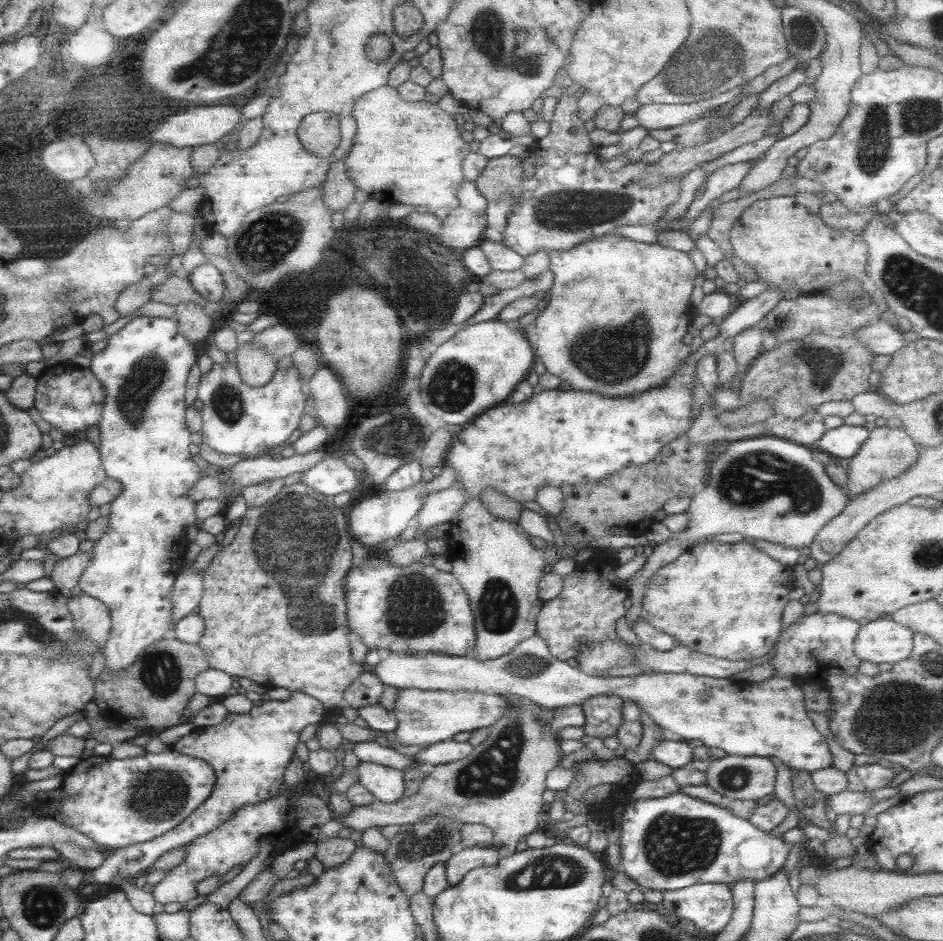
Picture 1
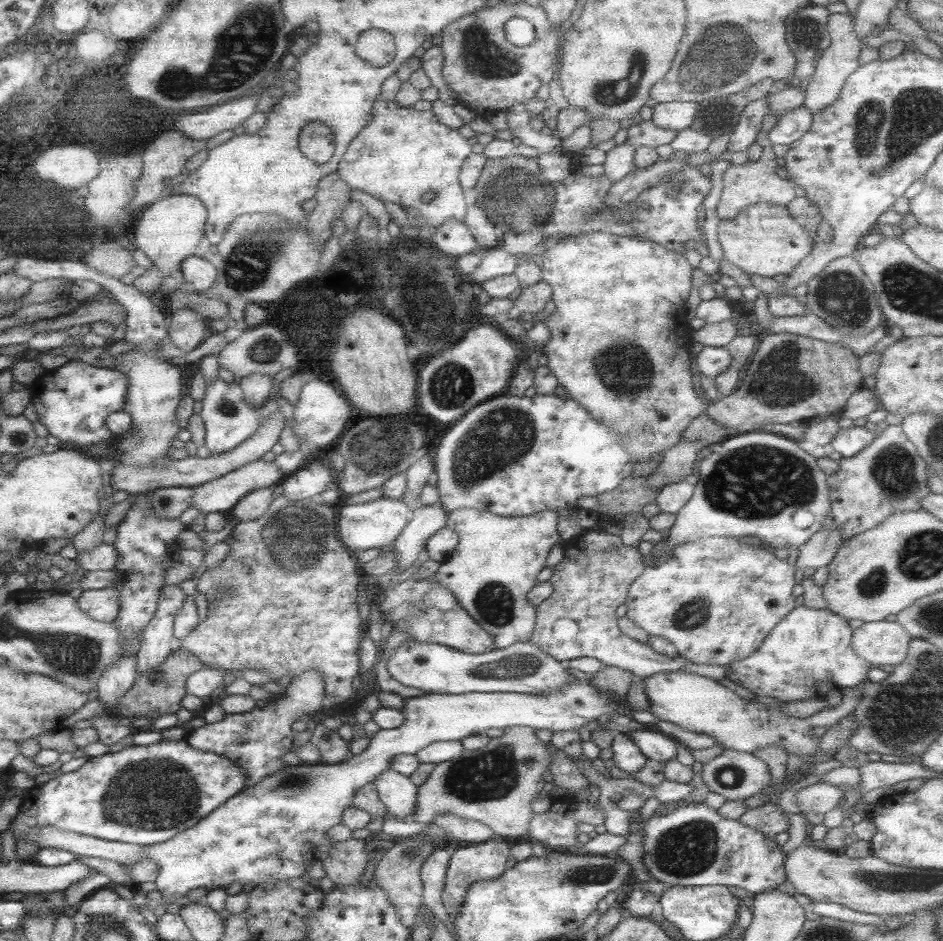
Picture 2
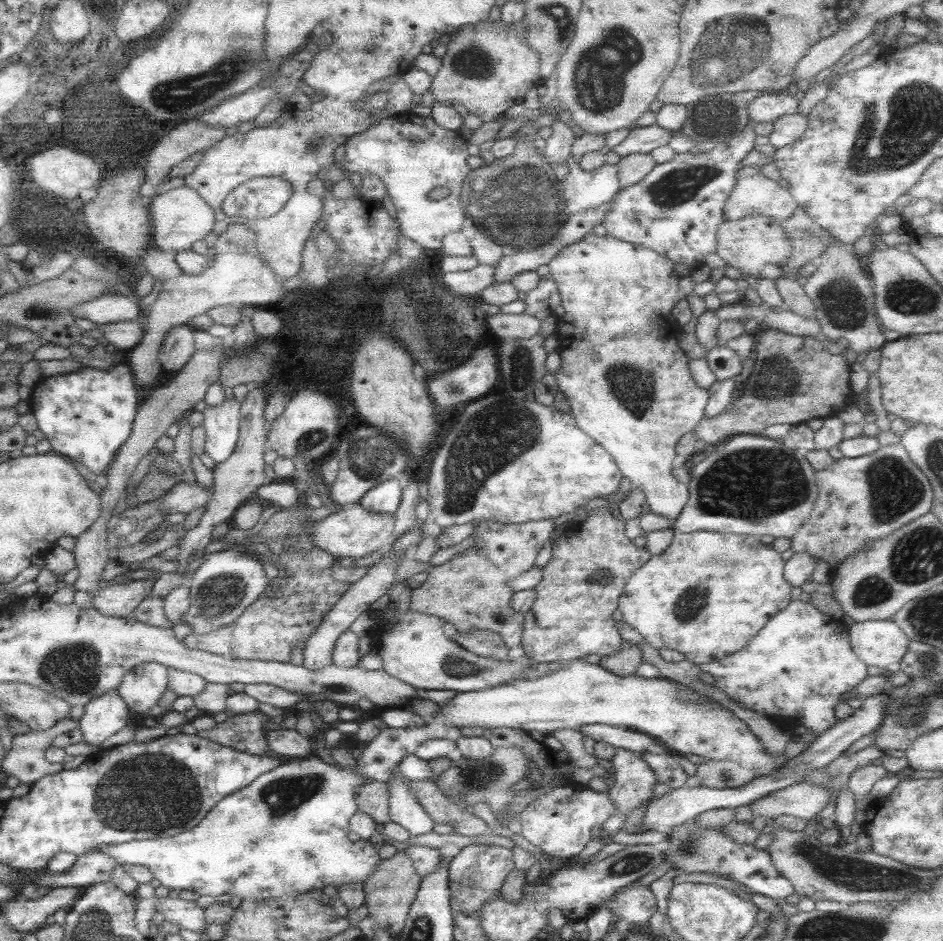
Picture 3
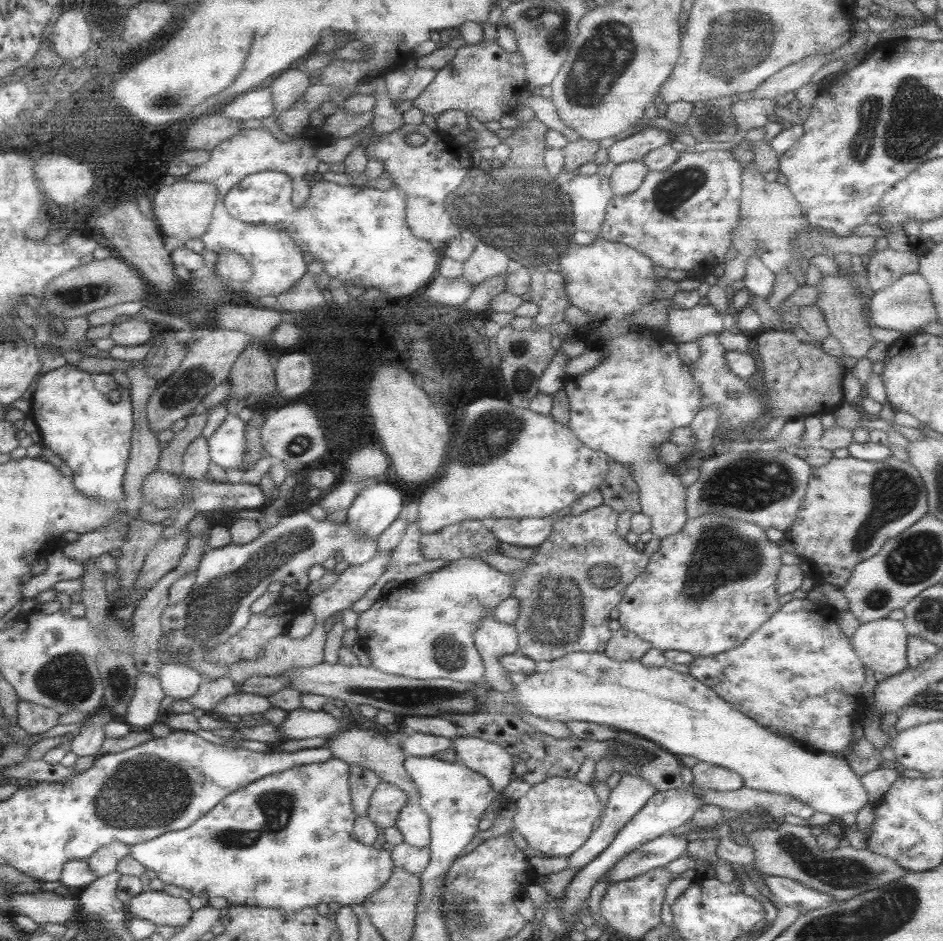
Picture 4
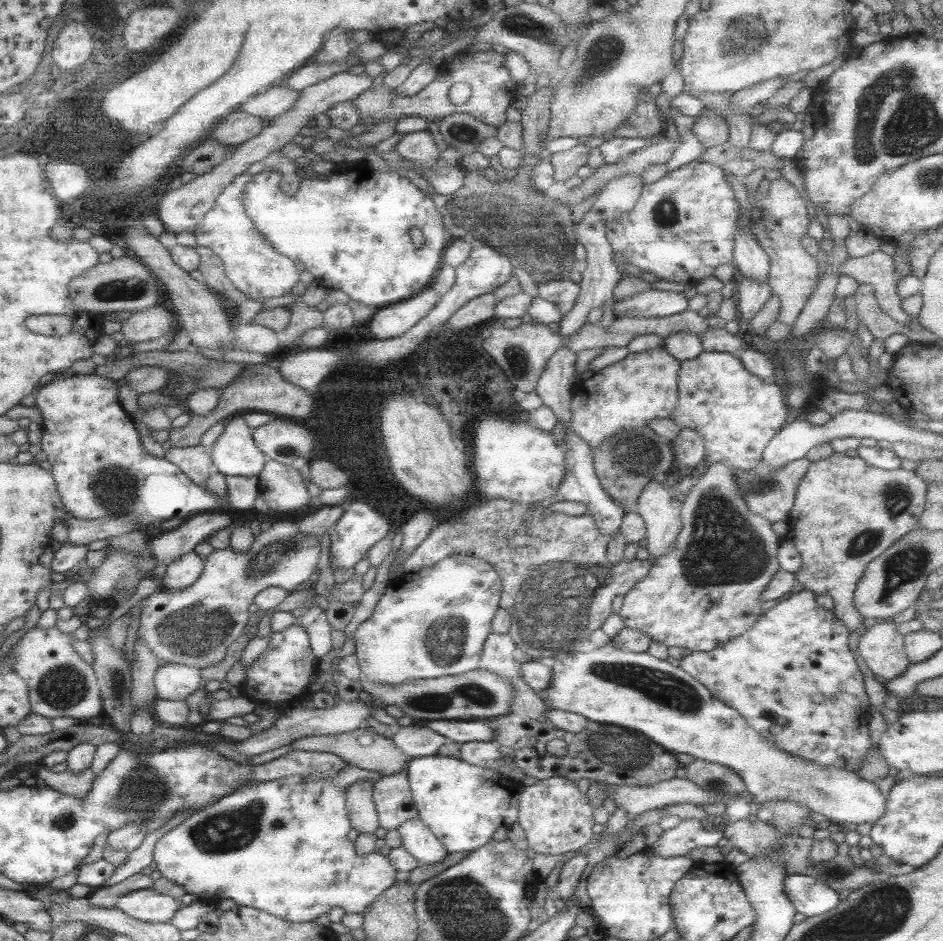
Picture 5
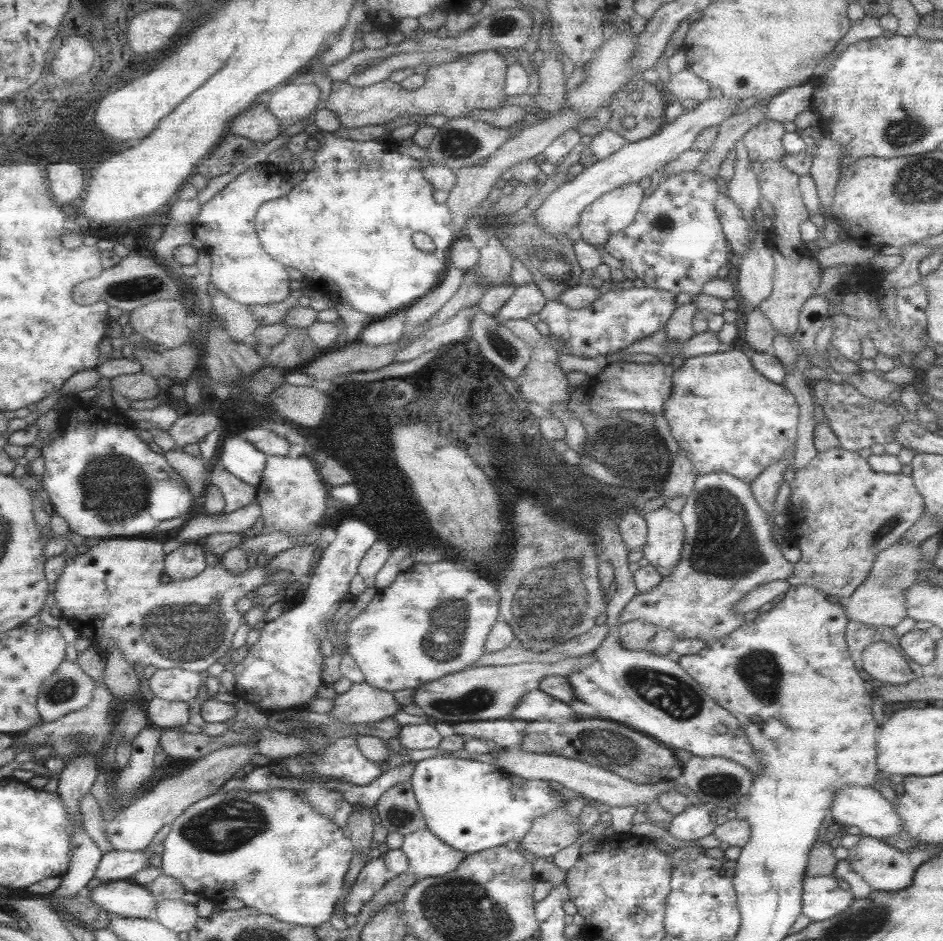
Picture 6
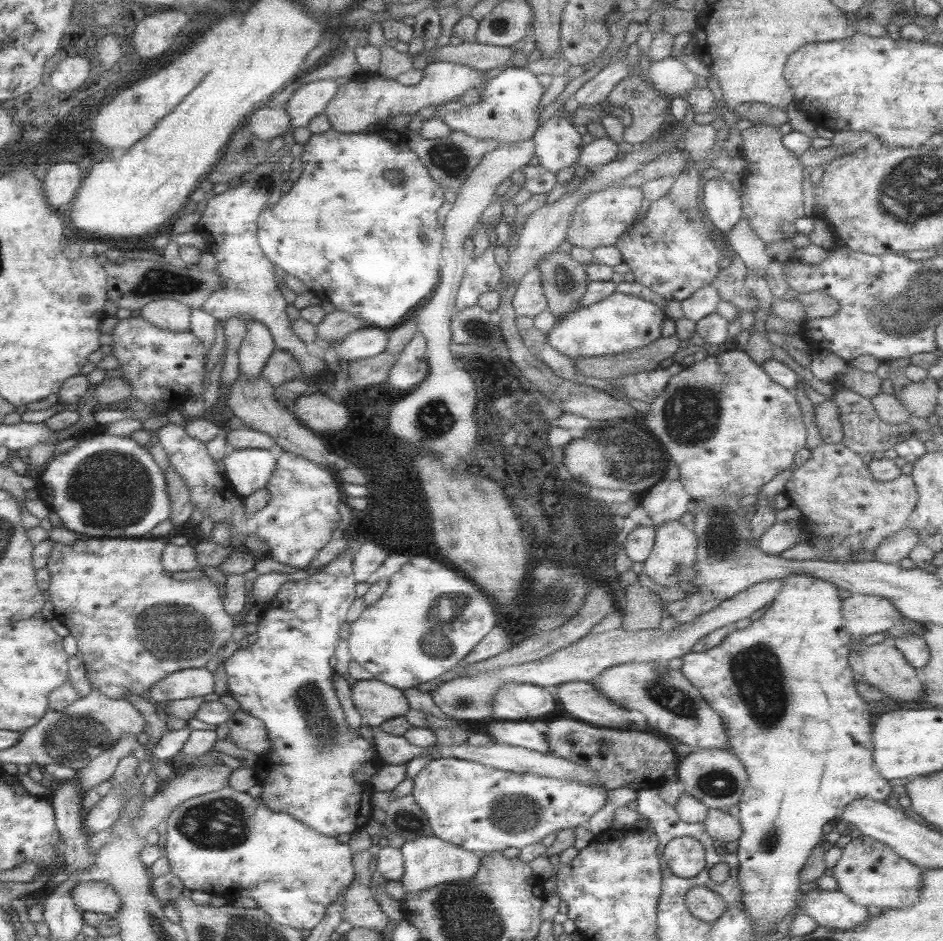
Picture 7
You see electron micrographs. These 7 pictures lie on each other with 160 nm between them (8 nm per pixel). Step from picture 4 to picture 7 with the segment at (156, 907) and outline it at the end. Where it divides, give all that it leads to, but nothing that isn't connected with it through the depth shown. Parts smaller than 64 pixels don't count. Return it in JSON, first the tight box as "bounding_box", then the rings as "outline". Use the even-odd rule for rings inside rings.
{"bounding_box":[71,879,119,917],"outline":[[[84,879],[72,890],[71,899],[83,914],[91,912],[114,917],[119,912],[119,897],[113,893],[113,889],[108,884]]]}

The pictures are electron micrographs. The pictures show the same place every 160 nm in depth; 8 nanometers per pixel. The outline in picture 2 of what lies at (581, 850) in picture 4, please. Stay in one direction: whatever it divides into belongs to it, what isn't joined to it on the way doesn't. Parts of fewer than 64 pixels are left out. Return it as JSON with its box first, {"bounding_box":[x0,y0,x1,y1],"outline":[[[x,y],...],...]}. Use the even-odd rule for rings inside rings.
{"bounding_box":[610,733,646,776],"outline":[[[613,733],[610,749],[614,771],[620,771],[626,776],[630,776],[643,768],[646,758],[624,733]]]}

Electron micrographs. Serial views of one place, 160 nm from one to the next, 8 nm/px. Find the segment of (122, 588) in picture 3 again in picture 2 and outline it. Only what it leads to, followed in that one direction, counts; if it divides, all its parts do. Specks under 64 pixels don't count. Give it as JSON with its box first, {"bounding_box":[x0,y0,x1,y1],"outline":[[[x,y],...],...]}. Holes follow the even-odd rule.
{"bounding_box":[76,587,119,623],"outline":[[[111,587],[84,590],[76,603],[80,611],[99,622],[111,623],[119,612],[118,596]]]}

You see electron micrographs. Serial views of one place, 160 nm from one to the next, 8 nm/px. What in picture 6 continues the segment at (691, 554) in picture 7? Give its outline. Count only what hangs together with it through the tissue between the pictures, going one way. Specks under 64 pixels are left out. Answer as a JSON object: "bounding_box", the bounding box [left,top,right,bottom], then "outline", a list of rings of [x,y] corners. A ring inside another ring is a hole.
{"bounding_box":[637,507,684,573],"outline":[[[664,507],[649,513],[637,511],[646,524],[646,541],[641,550],[643,558],[662,573],[670,572],[679,561],[684,541],[680,516]]]}

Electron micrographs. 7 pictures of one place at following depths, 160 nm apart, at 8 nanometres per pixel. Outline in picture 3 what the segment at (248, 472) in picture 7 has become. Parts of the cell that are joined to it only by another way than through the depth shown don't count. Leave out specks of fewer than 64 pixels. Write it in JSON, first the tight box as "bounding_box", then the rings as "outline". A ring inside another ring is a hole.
{"bounding_box":[202,399,240,464],"outline":[[[224,399],[219,406],[202,410],[204,453],[215,464],[224,462],[236,446],[239,432],[240,402]]]}

